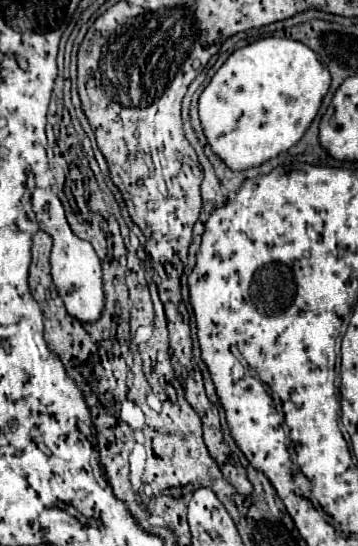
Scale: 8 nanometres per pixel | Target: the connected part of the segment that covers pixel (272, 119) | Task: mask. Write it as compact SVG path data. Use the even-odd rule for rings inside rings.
M263 38L235 50L199 96L199 120L211 150L231 168L247 170L295 146L331 84L329 70L305 44Z

